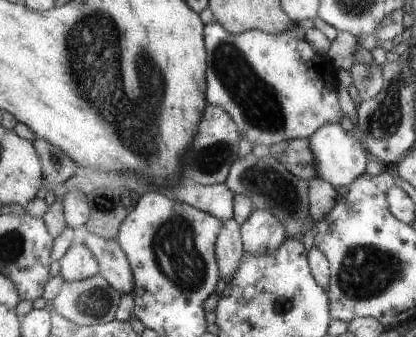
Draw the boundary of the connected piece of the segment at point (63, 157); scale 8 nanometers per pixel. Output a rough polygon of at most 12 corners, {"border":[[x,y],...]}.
{"border":[[48,140],[33,141],[43,159],[45,181],[60,187],[79,163]]}

